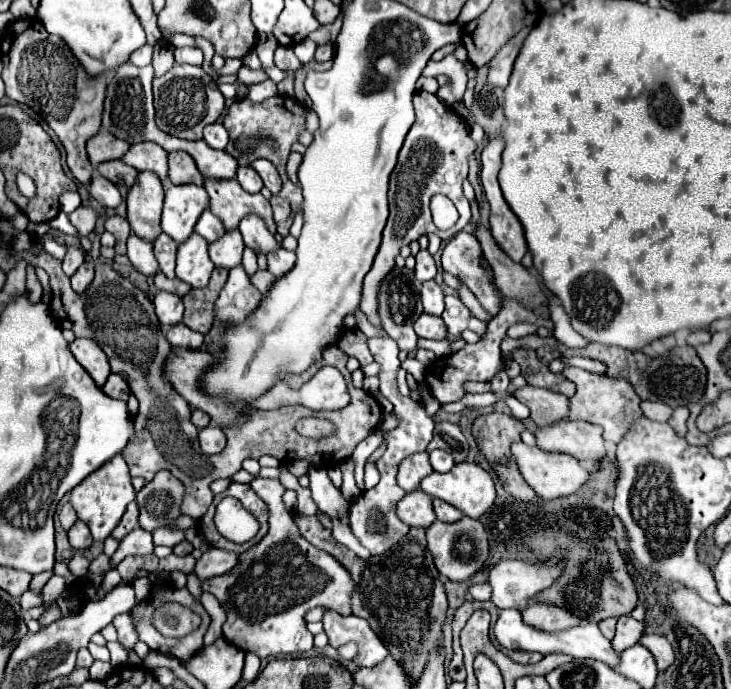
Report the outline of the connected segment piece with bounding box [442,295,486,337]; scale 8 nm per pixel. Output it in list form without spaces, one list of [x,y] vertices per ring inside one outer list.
[[[448,295],[444,301],[446,301],[446,309],[444,309],[444,313],[442,313],[442,319],[444,319],[444,323],[448,325],[448,333],[450,333],[452,337],[460,337],[460,333],[462,333],[464,329],[472,329],[478,337],[484,335],[484,331],[486,331],[486,321],[476,319],[476,317],[470,313],[470,309],[468,309],[456,295]]]

